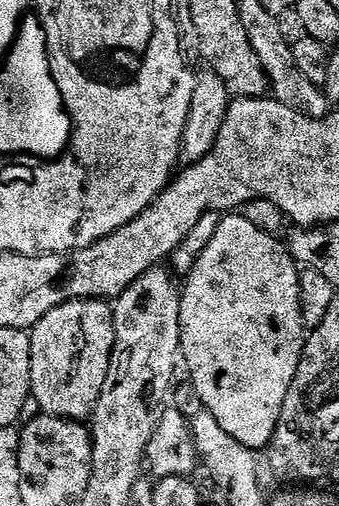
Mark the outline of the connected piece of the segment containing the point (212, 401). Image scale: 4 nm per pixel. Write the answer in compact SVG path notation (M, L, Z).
M228 213L221 218L217 226L217 232L210 239L196 264L186 276L188 284L183 285L180 296L180 337L182 340L182 355L188 358L188 367L192 370L192 387L196 390L198 398L204 402L203 410L213 415L214 421L221 426L230 438L236 439L242 446L251 449L267 448L272 442L272 434L276 432L276 425L282 413L283 401L286 393L294 381L294 373L298 373L300 358L304 352L306 328L301 319L300 303L300 274L297 263L292 259L289 252L283 246L280 247L260 227L255 227L250 220L240 213Z

